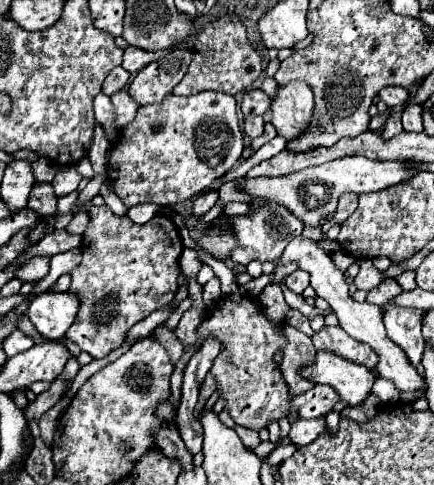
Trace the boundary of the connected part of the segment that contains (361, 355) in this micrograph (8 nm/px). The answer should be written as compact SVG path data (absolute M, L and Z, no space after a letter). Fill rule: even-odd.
M323 326L319 332L313 334L313 346L317 350L325 350L325 352L333 352L345 360L351 360L355 364L361 364L365 368L375 368L377 364L377 356L375 352L371 352L371 346L351 338L341 326Z

